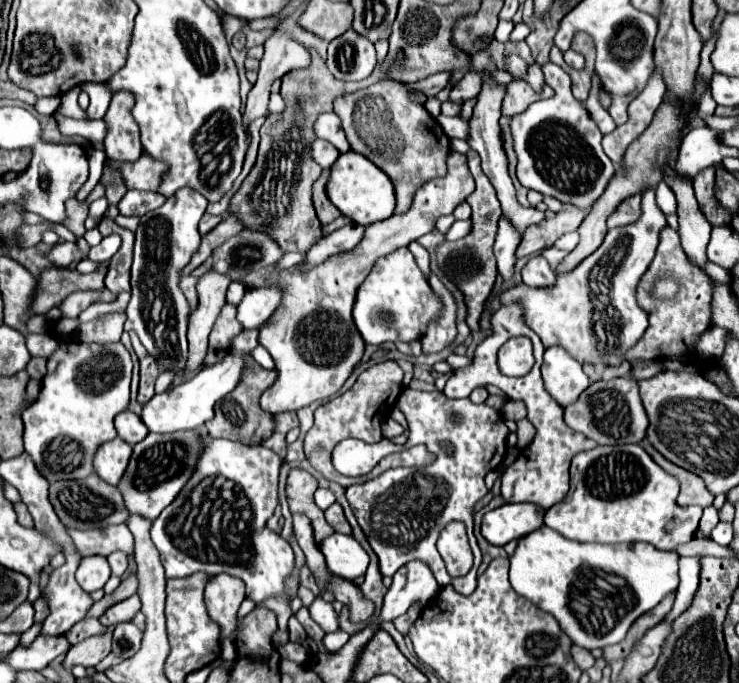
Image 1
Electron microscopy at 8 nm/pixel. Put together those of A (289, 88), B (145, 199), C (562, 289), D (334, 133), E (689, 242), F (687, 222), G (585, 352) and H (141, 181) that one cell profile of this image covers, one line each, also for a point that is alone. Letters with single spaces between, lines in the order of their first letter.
A
B
C G
D
E F
H

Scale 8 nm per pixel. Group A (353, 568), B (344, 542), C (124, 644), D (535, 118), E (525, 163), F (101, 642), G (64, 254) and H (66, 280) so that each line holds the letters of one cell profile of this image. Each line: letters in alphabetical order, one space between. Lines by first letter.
A B
C
D E
F
G
H

